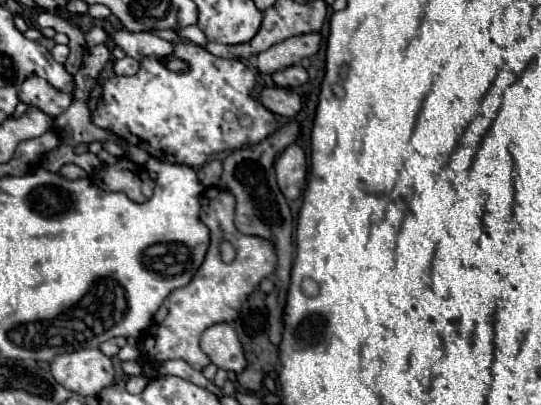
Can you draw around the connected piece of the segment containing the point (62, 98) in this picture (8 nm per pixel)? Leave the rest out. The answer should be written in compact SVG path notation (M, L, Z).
M29 75L21 83L21 87L19 87L19 99L25 105L39 107L41 111L45 111L51 117L61 115L71 105L71 101L73 101L71 95L53 89L45 79L41 79L37 75Z

